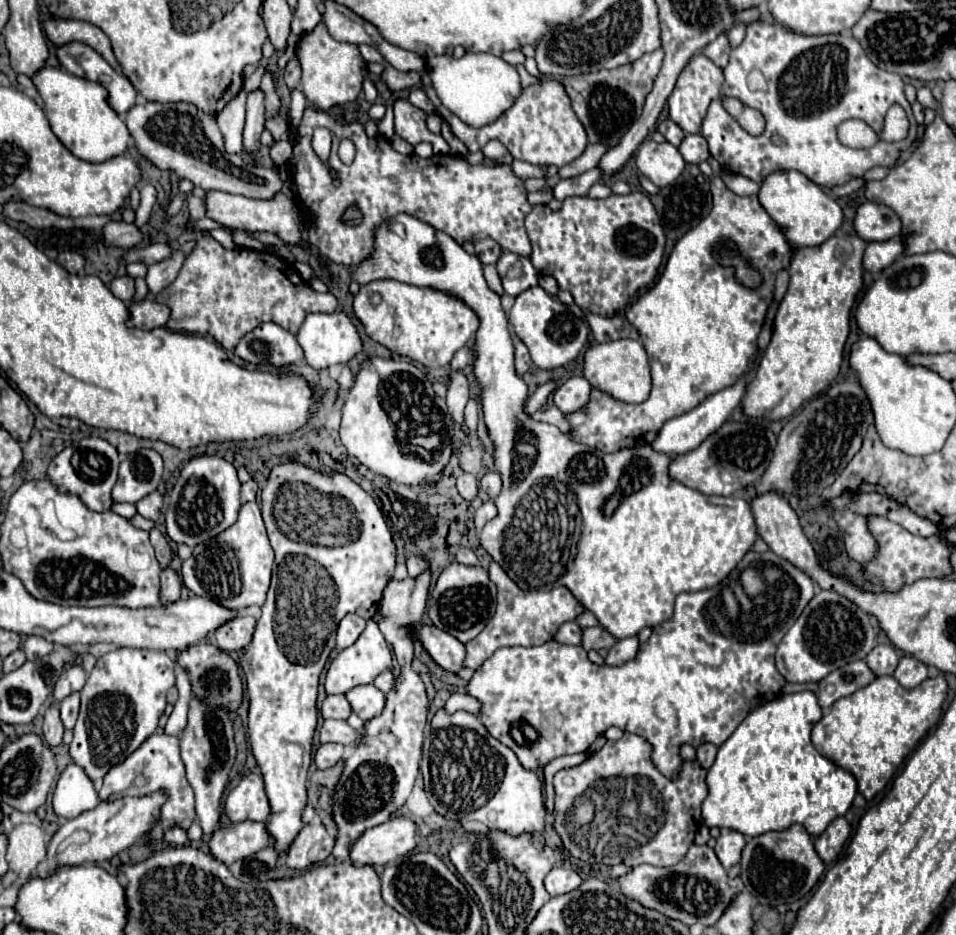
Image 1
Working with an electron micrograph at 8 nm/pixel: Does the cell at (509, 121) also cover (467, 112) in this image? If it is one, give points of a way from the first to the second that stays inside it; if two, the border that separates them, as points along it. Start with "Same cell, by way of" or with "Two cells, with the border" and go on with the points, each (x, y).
Two cells, with the border (432, 85), (438, 98), (450, 112), (456, 114), (464, 124), (477, 129), (493, 124), (504, 112), (507, 112), (520, 97), (523, 89)

